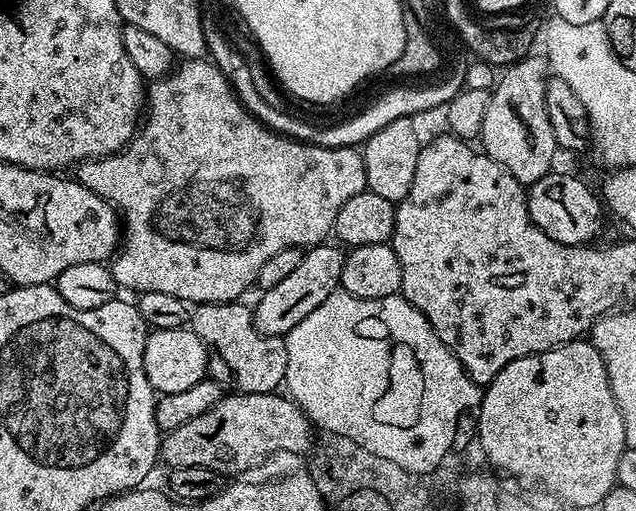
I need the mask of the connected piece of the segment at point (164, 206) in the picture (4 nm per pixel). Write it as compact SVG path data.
M206 58L182 60L163 78L153 79L149 83L144 107L144 117L140 129L130 139L123 150L117 150L103 158L89 159L77 167L76 180L84 188L96 192L104 201L109 202L118 211L120 226L124 233L120 245L112 259L115 283L133 292L168 292L182 302L201 304L204 302L233 302L243 297L249 286L253 287L258 280L264 260L276 256L284 248L309 248L322 243L331 237L336 220L336 212L344 208L345 202L352 200L360 192L367 190L364 176L364 160L361 153L353 146L324 147L311 144L309 141L297 141L285 134L277 133L259 122L243 106L237 97L229 79L222 74L220 67Z

